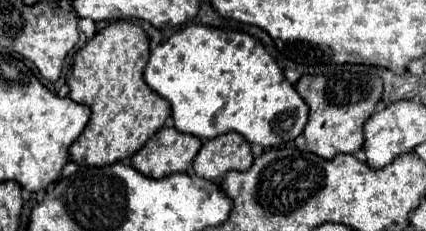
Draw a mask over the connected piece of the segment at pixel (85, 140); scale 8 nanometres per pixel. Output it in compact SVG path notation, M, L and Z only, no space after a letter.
M115 22L105 28L101 28L73 58L73 65L66 76L66 84L69 87L69 96L79 102L87 104L91 108L91 120L87 128L81 132L81 136L73 142L69 148L71 160L79 166L107 166L115 164L119 160L131 158L159 128L163 128L165 120L171 116L171 108L157 92L153 92L145 80L143 70L149 60L149 38L145 30L131 22Z

